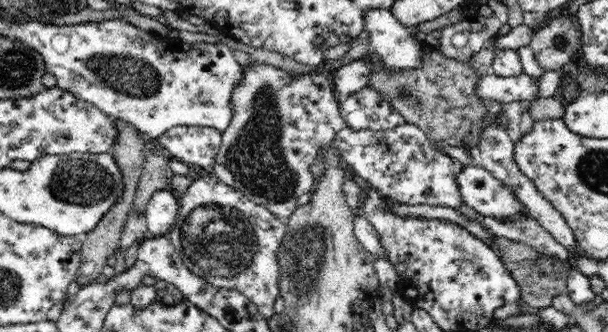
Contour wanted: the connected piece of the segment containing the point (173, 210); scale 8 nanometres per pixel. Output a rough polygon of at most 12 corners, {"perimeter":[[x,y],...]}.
{"perimeter":[[169,187],[156,191],[144,211],[147,235],[167,235],[180,200]]}

